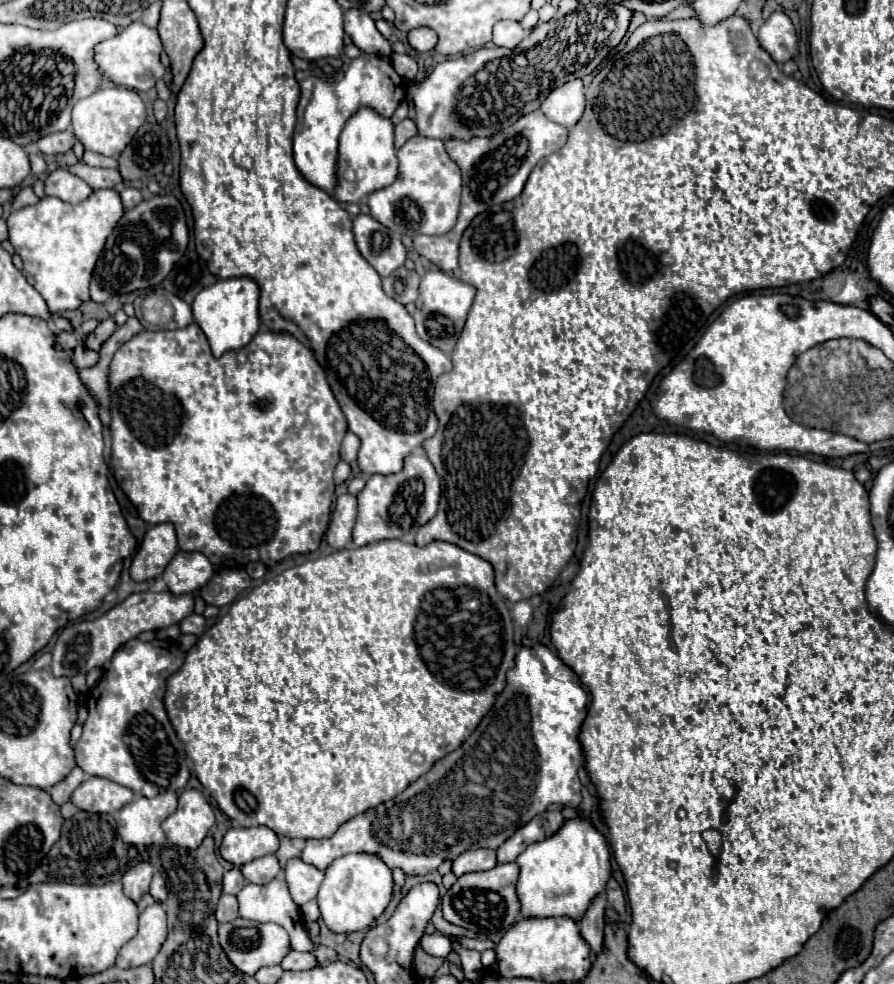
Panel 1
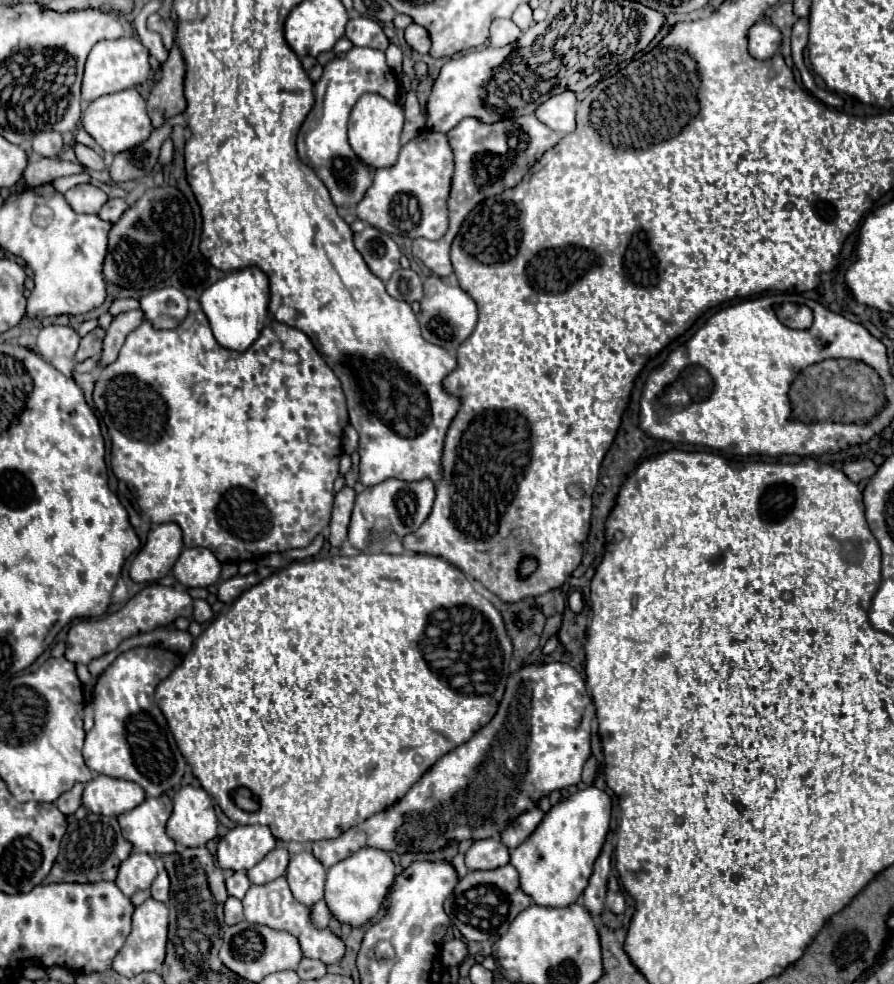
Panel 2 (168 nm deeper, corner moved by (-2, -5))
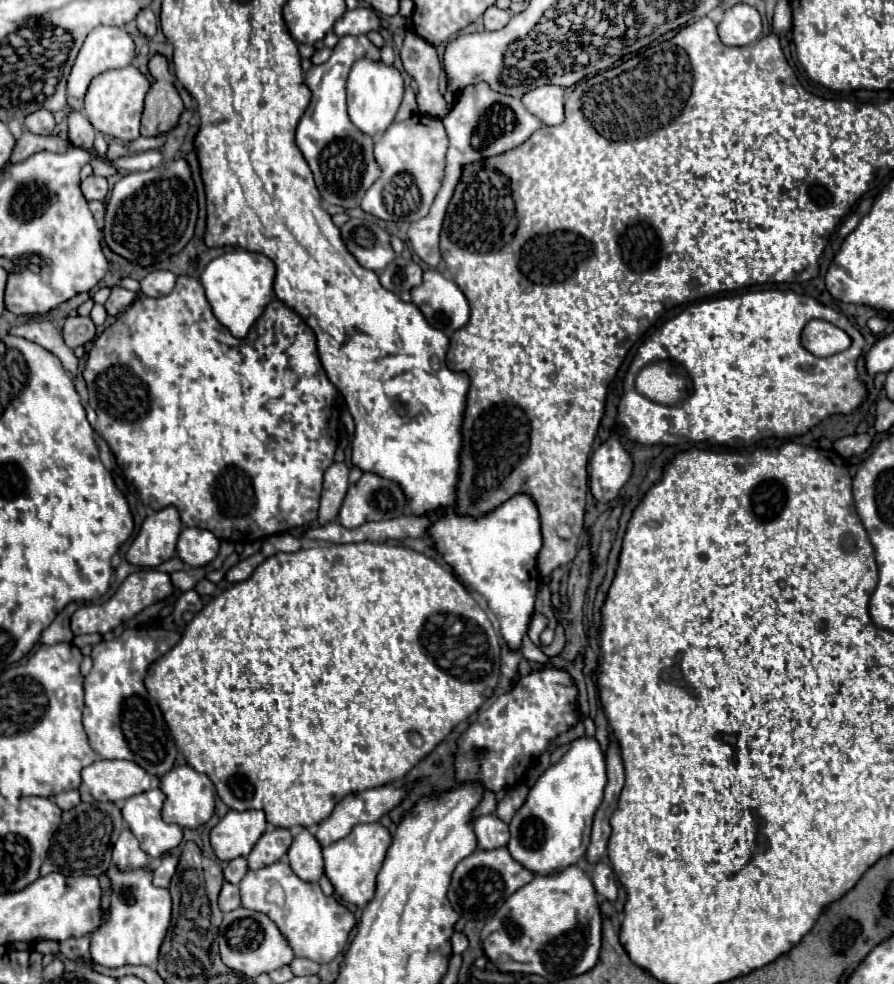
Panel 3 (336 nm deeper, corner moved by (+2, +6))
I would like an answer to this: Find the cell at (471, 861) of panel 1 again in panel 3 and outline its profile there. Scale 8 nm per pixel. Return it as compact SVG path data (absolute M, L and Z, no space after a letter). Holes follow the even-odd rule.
M496 815L478 817L474 821L474 835L478 839L478 849L498 849L510 841L508 825L502 823Z

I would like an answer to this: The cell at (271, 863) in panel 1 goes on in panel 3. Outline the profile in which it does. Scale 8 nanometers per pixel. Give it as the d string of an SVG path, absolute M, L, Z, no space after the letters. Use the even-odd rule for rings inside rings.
M274 829L270 833L264 833L260 841L254 845L252 853L248 855L248 867L260 869L280 861L280 857L288 851L290 845L292 845L292 835L288 829Z

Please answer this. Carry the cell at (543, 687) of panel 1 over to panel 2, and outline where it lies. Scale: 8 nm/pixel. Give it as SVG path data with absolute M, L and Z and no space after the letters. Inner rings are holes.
M554 662L554 664L542 664L542 666L532 664L532 666L520 668L516 674L512 674L512 676L508 678L506 692L504 692L504 696L502 696L502 700L500 700L498 712L494 714L494 718L492 718L484 728L480 728L468 742L464 742L464 744L456 746L454 750L450 750L448 754L444 754L444 756L432 766L432 770L426 772L426 774L406 792L406 796L400 798L396 804L392 804L390 808L386 808L386 810L382 810L382 812L378 812L378 814L366 818L364 822L352 826L350 830L346 830L346 832L344 832L340 838L336 838L336 840L320 840L320 842L314 842L314 844L312 844L314 856L316 856L326 868L330 868L330 866L334 866L336 862L344 860L346 856L354 854L356 850L360 850L360 848L364 848L364 846L380 848L380 850L386 850L386 852L396 850L398 854L402 854L402 852L412 852L412 850L414 850L414 852L432 852L432 850L436 850L436 848L446 846L446 844L452 842L452 840L462 842L462 840L470 840L470 838L472 838L472 840L482 840L482 838L490 838L490 836L492 836L492 838L500 838L500 832L502 832L510 822L514 822L514 818L518 818L518 814L522 814L522 812L534 808L542 796L546 796L546 794L550 794L550 792L554 792L554 790L562 790L562 788L568 788L568 786L574 786L574 784L580 782L582 766L584 766L584 762L588 760L588 756L591 755L592 722L593 719L596 718L596 714L589 714L591 714L593 709L592 700L590 696L588 696L584 678L582 678L580 672L578 672L576 668L572 668L570 664Z

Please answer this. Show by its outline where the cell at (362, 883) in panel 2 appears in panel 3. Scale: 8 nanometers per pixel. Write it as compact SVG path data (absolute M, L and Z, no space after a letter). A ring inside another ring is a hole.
M364 823L354 827L348 837L324 849L324 873L342 901L352 903L356 907L364 907L366 903L370 903L376 891L376 877L384 863L390 843L392 837L388 829L384 829L380 823Z

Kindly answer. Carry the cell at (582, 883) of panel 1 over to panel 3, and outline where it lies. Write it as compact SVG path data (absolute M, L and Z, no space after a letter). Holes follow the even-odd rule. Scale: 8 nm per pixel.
M576 739L570 751L552 765L530 789L528 801L516 811L510 823L510 855L534 875L546 871L562 871L570 863L578 863L588 845L592 819L602 803L606 787L606 763L596 739Z

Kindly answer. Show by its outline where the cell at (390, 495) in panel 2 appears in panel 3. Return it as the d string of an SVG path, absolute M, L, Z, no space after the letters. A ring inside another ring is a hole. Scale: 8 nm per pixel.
M364 473L358 483L350 485L336 521L344 525L346 529L354 529L368 521L384 521L384 519L402 517L406 515L406 511L408 511L408 497L398 483L390 479L382 479L380 475L374 475L374 473Z

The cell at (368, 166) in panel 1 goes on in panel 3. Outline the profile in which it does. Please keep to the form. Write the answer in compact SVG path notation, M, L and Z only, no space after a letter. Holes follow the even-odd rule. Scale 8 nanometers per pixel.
M360 59L352 65L352 71L348 75L348 115L350 121L362 133L374 137L386 131L386 127L394 123L394 117L402 103L402 95L404 95L404 81L398 69L386 67L382 61L370 59Z

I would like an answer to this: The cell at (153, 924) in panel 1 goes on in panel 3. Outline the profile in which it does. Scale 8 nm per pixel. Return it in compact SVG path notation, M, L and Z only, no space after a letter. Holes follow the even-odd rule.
M110 867L106 875L112 879L112 903L106 923L90 937L90 955L94 963L104 967L122 965L156 965L158 951L166 929L170 925L172 901L168 889L152 885L150 869L136 869L120 873Z

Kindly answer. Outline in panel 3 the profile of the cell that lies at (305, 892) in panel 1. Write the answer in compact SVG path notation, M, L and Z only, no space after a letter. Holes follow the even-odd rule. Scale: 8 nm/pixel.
M302 829L288 849L288 863L302 881L318 881L322 877L322 849L308 829Z

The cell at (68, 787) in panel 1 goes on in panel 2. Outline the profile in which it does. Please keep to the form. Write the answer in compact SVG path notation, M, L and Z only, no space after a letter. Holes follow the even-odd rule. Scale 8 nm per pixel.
M76 784L72 790L68 790L56 800L56 806L64 816L74 816L74 812L82 806L82 790L84 784Z

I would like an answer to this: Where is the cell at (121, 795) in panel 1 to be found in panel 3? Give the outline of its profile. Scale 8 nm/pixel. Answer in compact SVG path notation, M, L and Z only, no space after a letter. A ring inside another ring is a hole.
M98 759L82 769L82 783L96 801L120 801L150 789L150 775L130 761Z

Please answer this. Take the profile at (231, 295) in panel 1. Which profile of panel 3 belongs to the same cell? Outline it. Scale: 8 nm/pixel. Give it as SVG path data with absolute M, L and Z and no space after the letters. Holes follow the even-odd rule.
M232 251L210 261L204 273L200 275L212 313L234 337L244 339L258 315L262 315L264 307L274 299L274 273L274 263L266 255L250 251Z

